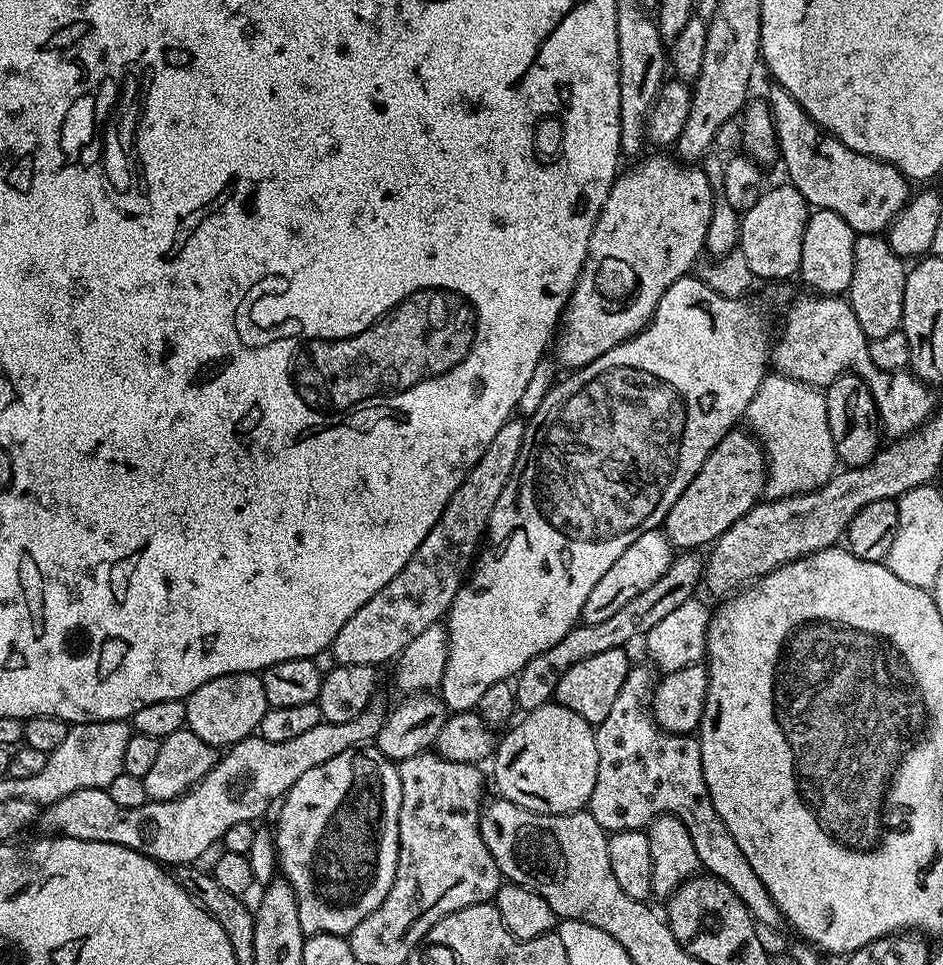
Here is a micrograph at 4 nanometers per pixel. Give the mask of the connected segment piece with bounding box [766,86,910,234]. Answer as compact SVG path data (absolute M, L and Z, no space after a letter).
M772 86L766 103L776 126L778 156L788 171L787 183L793 184L813 209L834 210L858 234L883 233L904 211L910 199L910 181L892 164L850 150L815 124L785 88Z

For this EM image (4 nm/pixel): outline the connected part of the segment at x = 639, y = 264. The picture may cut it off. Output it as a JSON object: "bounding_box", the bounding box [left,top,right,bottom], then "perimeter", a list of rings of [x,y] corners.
{"bounding_box":[554,155,714,370],"perimeter":[[[645,155],[643,159],[636,162],[641,162],[641,164],[634,165],[629,172],[621,171],[617,175],[616,180],[612,183],[610,194],[606,194],[606,202],[602,202],[602,210],[598,214],[598,222],[594,222],[594,230],[590,234],[590,242],[588,243],[586,262],[582,266],[580,277],[572,291],[572,297],[568,299],[568,304],[564,307],[564,315],[558,325],[559,331],[554,336],[554,352],[556,348],[556,353],[554,353],[555,359],[563,367],[565,364],[568,370],[585,368],[590,362],[594,362],[594,358],[598,358],[606,350],[614,350],[614,346],[626,342],[632,336],[637,336],[652,321],[652,316],[656,312],[656,307],[662,298],[662,294],[666,294],[666,290],[670,290],[670,286],[674,286],[674,282],[678,282],[678,278],[689,275],[693,271],[692,263],[699,258],[700,252],[702,254],[705,251],[707,227],[710,226],[714,201],[712,184],[708,181],[707,174],[700,169],[700,166],[689,166],[687,163],[681,162],[671,155],[669,155],[670,157],[647,156]]]}

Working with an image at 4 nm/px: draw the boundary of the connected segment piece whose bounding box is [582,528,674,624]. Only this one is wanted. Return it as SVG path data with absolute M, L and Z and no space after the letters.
M660 528L646 530L638 542L630 542L626 550L622 550L622 558L598 578L598 583L594 590L590 590L590 598L586 598L586 606L582 606L582 620L585 624L603 622L606 618L613 617L618 610L630 602L632 598L641 594L642 591L649 589L657 582L662 574L672 564L674 559L674 549L672 543L668 540L667 534Z

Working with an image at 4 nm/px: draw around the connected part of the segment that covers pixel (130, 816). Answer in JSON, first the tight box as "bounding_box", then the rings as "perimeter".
{"bounding_box":[38,702,386,866],"perimeter":[[[373,702],[354,722],[321,722],[299,738],[290,738],[290,742],[266,742],[266,738],[253,734],[231,745],[216,765],[182,796],[126,810],[126,806],[118,806],[103,788],[74,790],[74,794],[47,805],[38,817],[38,824],[48,834],[82,838],[86,842],[114,842],[138,850],[138,854],[146,854],[165,866],[196,864],[199,856],[223,841],[230,826],[256,822],[272,803],[275,805],[287,794],[306,770],[314,770],[314,766],[322,766],[322,762],[330,762],[330,758],[338,758],[346,750],[375,741],[385,719],[386,708]]]}

